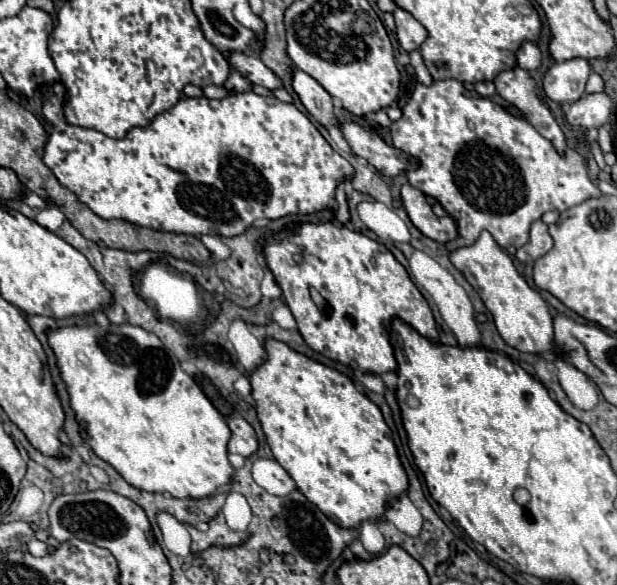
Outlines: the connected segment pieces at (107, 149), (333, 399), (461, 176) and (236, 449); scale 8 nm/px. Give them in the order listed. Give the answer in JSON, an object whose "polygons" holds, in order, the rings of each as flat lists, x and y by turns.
{"polygons":[[[55,83,53,85,53,95,47,97,43,101,43,115,45,119,53,125,53,131,47,139,45,145,45,155,43,161,45,165,53,171,53,175,59,179,61,185,65,185,67,189,71,189,77,199,81,203,85,203,91,211,95,211,99,217,103,219,125,219,129,223,135,225,143,225,143,227,151,227,151,229,159,229,159,231,173,231,173,233,187,233,187,235,239,235,243,233,247,227,251,227,257,219,279,219,285,215,307,215,307,213,315,213,321,211,325,207,333,207,335,205,335,187,341,179,351,179,353,175,353,167,349,165,349,161,345,161,339,153,335,153,331,149,331,145,323,139,323,135,315,129,315,125,293,105,293,103,283,103,277,97,261,97,255,95,251,91,247,93,237,93,225,99,207,99,207,97,181,97,179,103,175,107,171,107,169,111,161,113,161,117,155,117,149,125,145,127,133,127,123,139,111,139,95,129,85,129,85,127,77,127,77,125,69,125,65,115,63,115,63,85]],[[269,337,263,347,267,357,249,373,249,383,257,419,275,461,291,475,297,489,339,527,357,527,365,519,379,519,387,501,407,491,407,475,379,407,359,393,347,375,297,353,287,343]],[[455,79,435,81,431,85,417,83,411,99,403,107,403,117,391,125,391,137,397,149,419,163,417,169,405,173,409,183,425,195,435,197,455,219,459,237,457,245,447,245,449,251,461,245,471,245,485,229,501,247,521,247,529,239,529,225,543,213,565,211,589,197,601,195,589,177,585,157,577,149,567,149,563,155,557,153,553,143,541,137,529,121,507,113,501,105,485,97,465,95,463,83]],[[231,413,225,421,231,429,231,439,227,443,227,449,231,453,239,453,243,457,249,457,251,453,255,453,257,437,255,437,253,427,239,413]]]}

